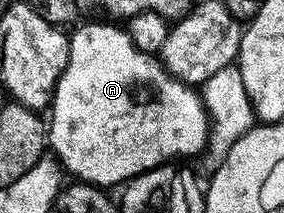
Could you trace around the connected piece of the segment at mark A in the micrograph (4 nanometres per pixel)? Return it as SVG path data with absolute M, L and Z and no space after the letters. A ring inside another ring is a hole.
M82 24L68 41L68 65L56 83L50 105L52 124L50 120L46 132L47 143L63 164L64 172L73 172L73 177L85 184L123 185L133 176L175 161L175 156L201 153L208 143L210 127L201 93L175 80L153 53L138 50L123 27Z

